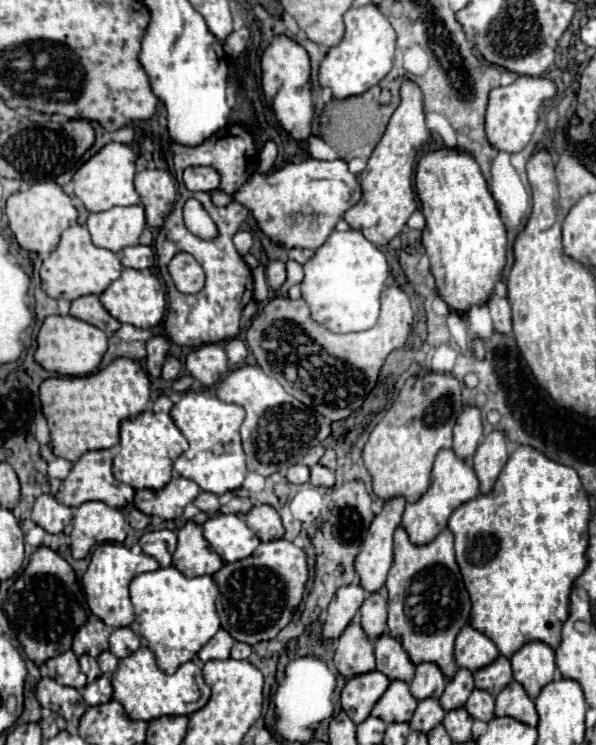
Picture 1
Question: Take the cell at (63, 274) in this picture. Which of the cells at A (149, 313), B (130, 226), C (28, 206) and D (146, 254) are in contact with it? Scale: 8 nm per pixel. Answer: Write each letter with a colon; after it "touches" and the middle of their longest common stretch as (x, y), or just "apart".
A: touches (111, 282)
B: touches (98, 245)
C: touches (60, 238)
D: touches (119, 260)

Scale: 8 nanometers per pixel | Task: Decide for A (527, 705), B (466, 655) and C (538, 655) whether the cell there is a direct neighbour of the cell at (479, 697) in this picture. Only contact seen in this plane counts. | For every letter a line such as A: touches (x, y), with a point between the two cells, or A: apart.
A: touches (495, 706)
B: apart
C: apart

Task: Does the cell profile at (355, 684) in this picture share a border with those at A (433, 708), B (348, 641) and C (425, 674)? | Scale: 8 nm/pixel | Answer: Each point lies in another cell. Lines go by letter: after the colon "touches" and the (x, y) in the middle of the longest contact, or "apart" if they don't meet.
A: apart
B: touches (360, 673)
C: apart

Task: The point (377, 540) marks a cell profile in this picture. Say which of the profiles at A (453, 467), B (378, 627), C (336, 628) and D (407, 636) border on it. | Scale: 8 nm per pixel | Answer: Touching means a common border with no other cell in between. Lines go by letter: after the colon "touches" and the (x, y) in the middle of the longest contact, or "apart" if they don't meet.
A: touches (402, 513)
B: touches (375, 591)
C: touches (361, 586)
D: touches (393, 556)

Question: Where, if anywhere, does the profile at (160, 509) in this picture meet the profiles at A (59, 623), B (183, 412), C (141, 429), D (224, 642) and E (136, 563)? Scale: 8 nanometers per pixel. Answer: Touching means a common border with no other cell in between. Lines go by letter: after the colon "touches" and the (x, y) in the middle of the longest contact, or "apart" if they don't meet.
A: apart
B: touches (190, 479)
C: touches (155, 489)
D: apart
E: apart

